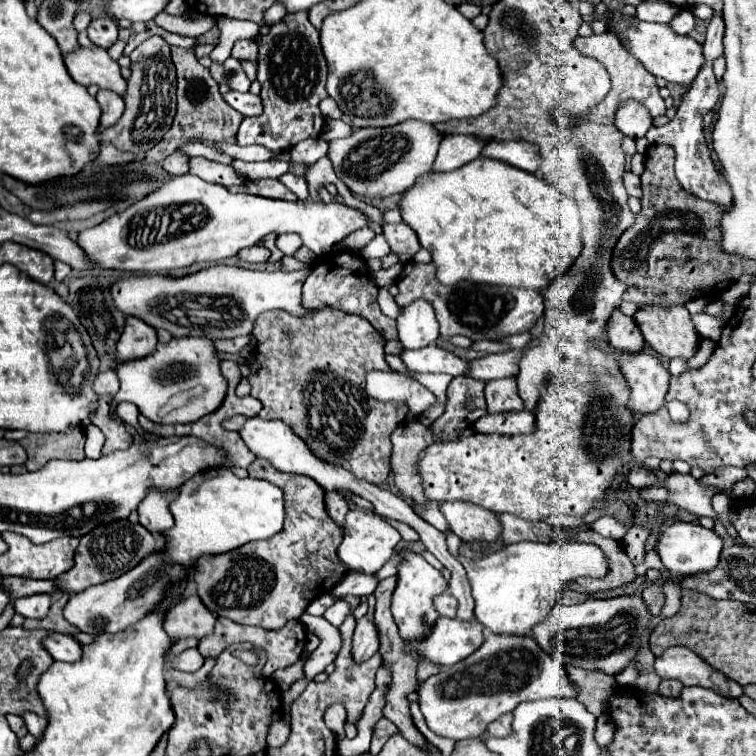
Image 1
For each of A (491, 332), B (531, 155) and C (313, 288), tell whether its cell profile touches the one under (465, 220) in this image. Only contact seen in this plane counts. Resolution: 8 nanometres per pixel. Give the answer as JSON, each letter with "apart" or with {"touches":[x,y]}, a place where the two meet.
{"A":{"touches":[477,284]},"B":{"touches":[510,164]},"C":"apart"}

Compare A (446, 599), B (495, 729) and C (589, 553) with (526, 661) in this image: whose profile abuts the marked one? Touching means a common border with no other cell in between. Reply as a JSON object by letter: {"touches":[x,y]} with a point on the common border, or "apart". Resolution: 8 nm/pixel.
{"A":"apart","B":{"touches":[496,719]},"C":{"touches":[509,634]}}

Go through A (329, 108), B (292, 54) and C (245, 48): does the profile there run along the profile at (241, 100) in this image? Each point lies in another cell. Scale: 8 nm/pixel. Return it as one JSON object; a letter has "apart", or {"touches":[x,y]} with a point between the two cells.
{"A":"apart","B":{"touches":[262,108]},"C":"apart"}

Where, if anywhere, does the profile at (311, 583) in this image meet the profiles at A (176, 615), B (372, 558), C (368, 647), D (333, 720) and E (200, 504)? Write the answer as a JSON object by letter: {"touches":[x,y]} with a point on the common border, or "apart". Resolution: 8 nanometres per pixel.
{"A":{"touches":[204,604]},"B":{"touches":[338,556]},"C":"apart","D":"apart","E":{"touches":[255,539]}}

